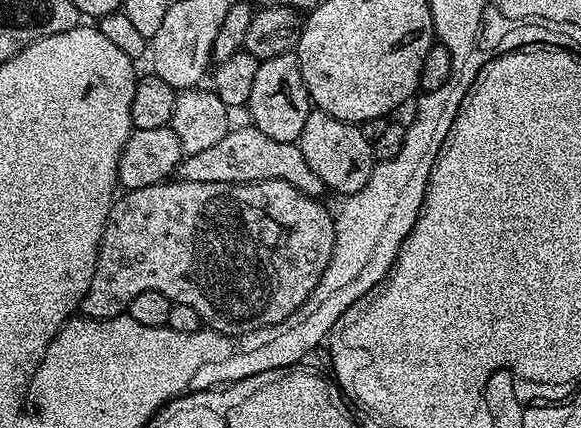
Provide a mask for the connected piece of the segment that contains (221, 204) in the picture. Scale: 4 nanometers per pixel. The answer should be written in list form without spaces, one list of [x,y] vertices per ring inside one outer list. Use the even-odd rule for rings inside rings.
[[[167,179],[161,185],[140,187],[123,192],[110,206],[110,214],[102,232],[102,242],[98,248],[96,271],[92,275],[92,283],[86,285],[86,294],[80,306],[83,317],[91,317],[97,321],[106,321],[109,317],[120,317],[126,313],[128,303],[136,299],[143,291],[160,291],[171,303],[190,304],[200,315],[203,326],[214,329],[218,333],[251,333],[269,325],[288,319],[313,295],[315,287],[320,283],[320,275],[328,267],[328,259],[332,259],[334,246],[334,217],[322,206],[317,197],[309,197],[292,183],[272,179],[271,181],[250,181],[247,185],[236,183],[188,183],[177,179]]]

